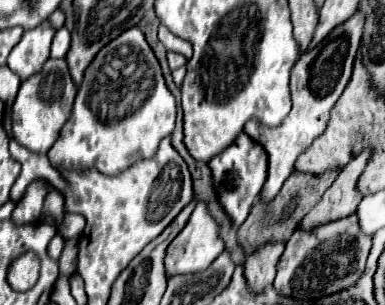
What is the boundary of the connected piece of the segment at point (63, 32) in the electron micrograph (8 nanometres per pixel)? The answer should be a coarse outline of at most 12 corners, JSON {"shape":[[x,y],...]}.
{"shape":[[69,30],[55,32],[51,58],[65,58],[69,50]]}

